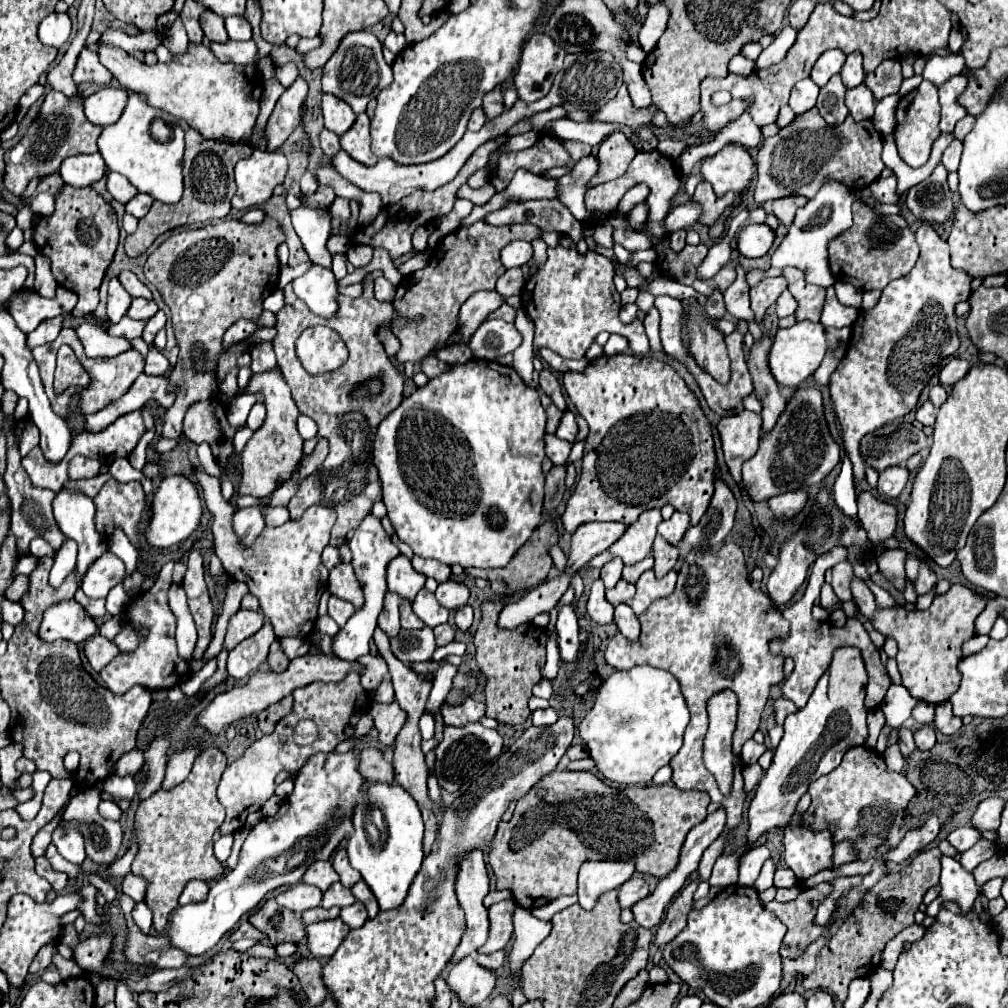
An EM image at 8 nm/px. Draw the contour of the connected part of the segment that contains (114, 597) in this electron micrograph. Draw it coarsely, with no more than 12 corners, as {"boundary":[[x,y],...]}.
{"boundary":[[122,585],[108,593],[106,611],[110,615],[120,615],[128,595]]}

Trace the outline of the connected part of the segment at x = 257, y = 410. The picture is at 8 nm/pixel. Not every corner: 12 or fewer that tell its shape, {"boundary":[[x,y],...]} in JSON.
{"boundary":[[262,403],[250,409],[246,427],[252,431],[260,429],[266,417]]}

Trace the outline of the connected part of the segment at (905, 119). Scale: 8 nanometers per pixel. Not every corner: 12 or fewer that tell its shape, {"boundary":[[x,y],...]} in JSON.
{"boundary":[[922,81],[896,107],[896,147],[910,167],[940,135],[938,87]]}

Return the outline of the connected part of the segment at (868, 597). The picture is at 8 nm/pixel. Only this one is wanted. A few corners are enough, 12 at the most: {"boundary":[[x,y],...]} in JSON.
{"boundary":[[854,577],[854,605],[898,641],[902,685],[944,703],[986,599],[952,585],[926,611],[878,609]]}

